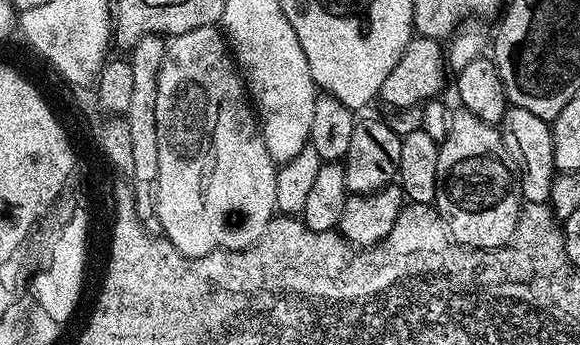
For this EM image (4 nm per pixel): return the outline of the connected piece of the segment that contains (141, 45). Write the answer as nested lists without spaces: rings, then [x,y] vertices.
[[[148,35],[139,40],[128,52],[135,89],[131,93],[131,105],[125,110],[123,126],[131,131],[134,171],[132,178],[141,183],[154,184],[157,180],[159,155],[158,131],[155,129],[155,93],[159,69],[163,65],[166,40],[160,35]]]

